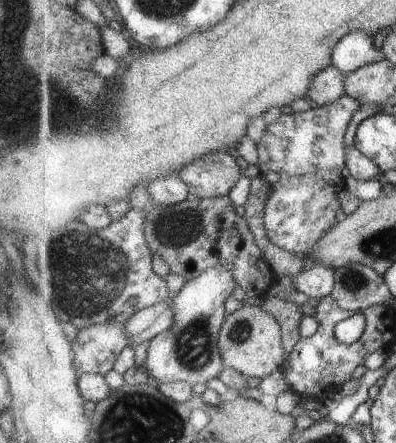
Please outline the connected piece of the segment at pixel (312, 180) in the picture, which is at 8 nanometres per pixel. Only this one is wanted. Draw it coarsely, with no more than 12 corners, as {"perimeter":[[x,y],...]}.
{"perimeter":[[362,106],[277,115],[257,142],[265,229],[309,256],[338,223]]}

